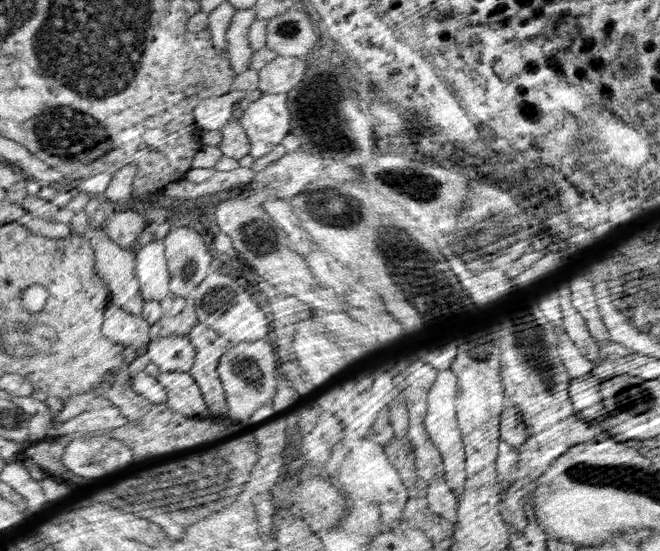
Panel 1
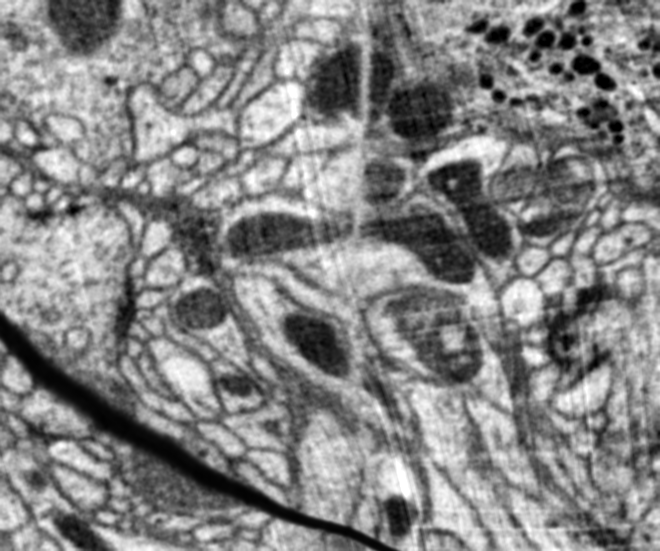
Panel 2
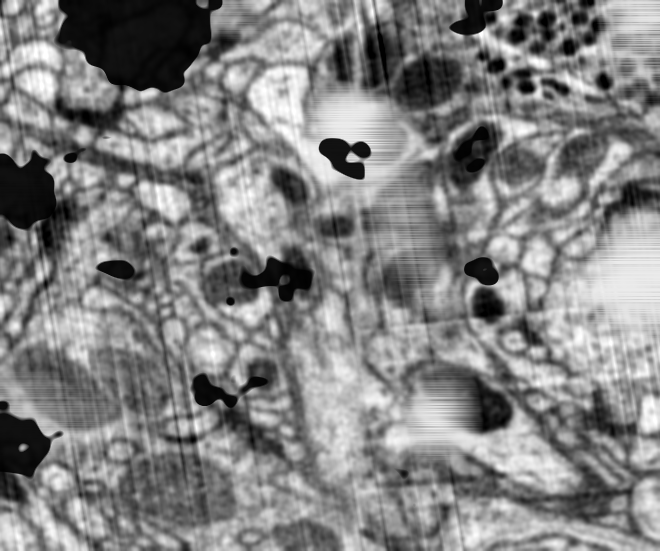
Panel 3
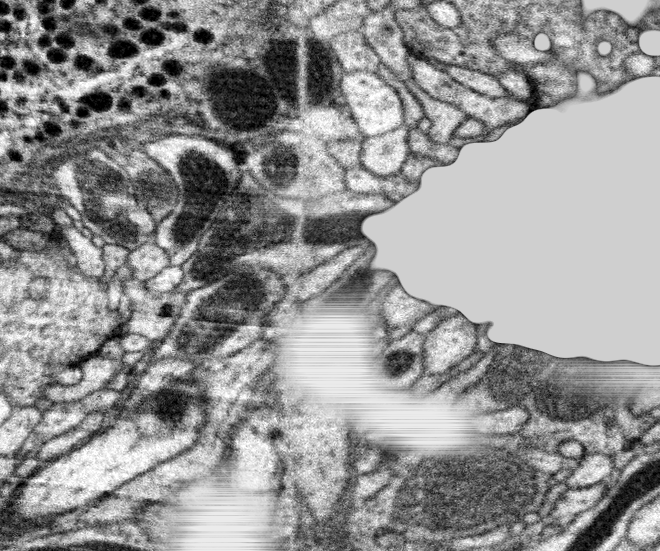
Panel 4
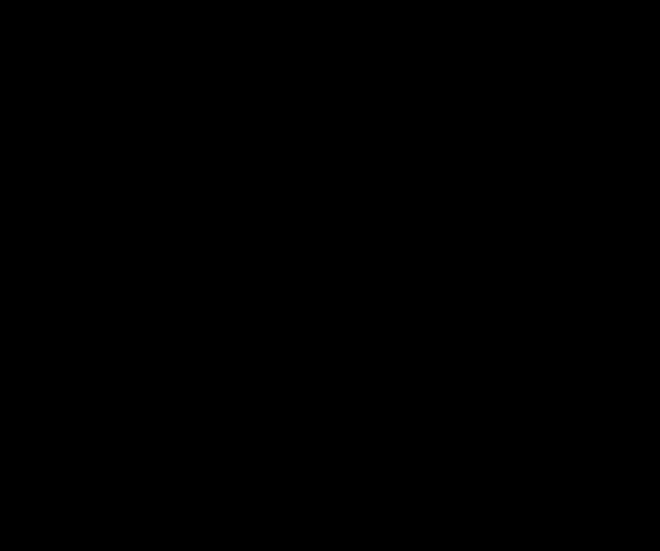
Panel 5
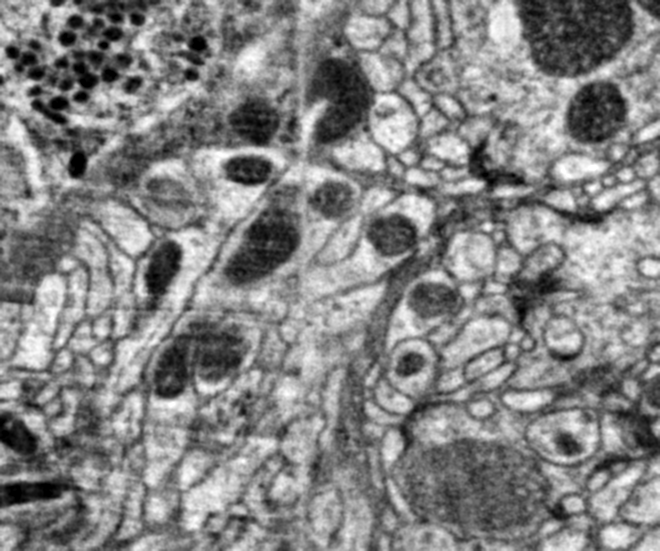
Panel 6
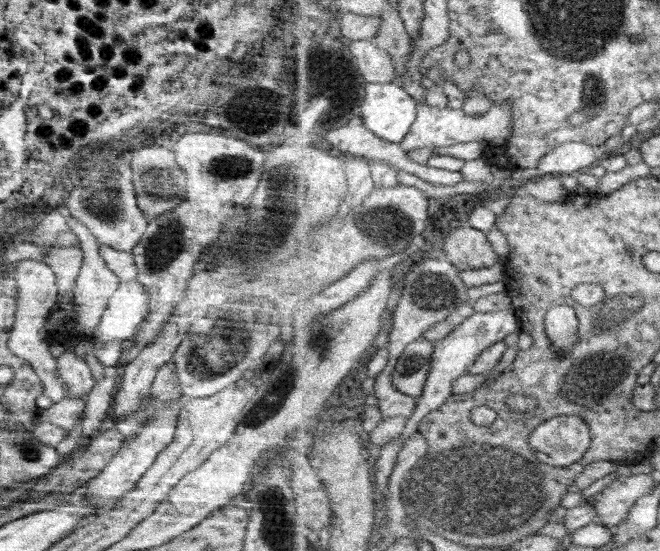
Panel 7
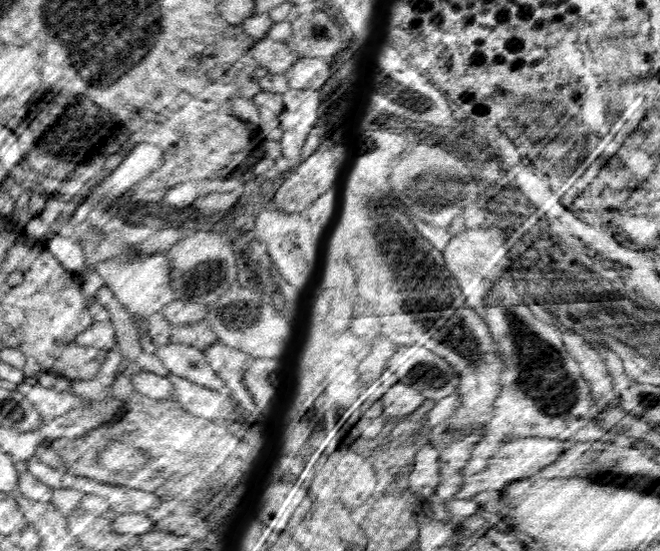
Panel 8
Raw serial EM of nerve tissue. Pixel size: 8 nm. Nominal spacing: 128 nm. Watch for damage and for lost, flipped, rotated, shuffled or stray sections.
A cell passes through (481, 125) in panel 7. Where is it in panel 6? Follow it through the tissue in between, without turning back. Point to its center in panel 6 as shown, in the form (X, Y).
(449, 146)

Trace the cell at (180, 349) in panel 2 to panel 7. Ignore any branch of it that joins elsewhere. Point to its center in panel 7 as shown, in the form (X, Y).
(450, 358)

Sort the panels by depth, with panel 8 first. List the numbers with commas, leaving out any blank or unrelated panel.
8, 1, 6, 7, 2, 4, 3

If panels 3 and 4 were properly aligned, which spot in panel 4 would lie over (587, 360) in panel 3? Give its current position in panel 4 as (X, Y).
(70, 353)

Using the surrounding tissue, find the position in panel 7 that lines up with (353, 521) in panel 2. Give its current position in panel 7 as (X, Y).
(317, 508)

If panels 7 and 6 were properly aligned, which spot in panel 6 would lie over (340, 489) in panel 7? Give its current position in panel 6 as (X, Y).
(338, 490)

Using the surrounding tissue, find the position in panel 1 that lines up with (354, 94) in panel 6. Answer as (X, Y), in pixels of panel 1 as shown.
(310, 97)

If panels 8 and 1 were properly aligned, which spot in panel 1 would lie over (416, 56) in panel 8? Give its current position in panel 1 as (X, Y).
(444, 71)

